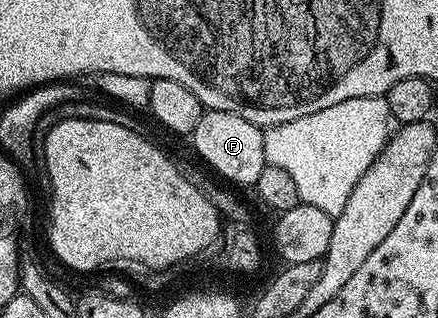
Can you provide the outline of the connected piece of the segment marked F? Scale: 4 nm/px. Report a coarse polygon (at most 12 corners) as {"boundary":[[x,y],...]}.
{"boundary":[[205,109],[190,142],[213,175],[255,187],[264,130]]}

